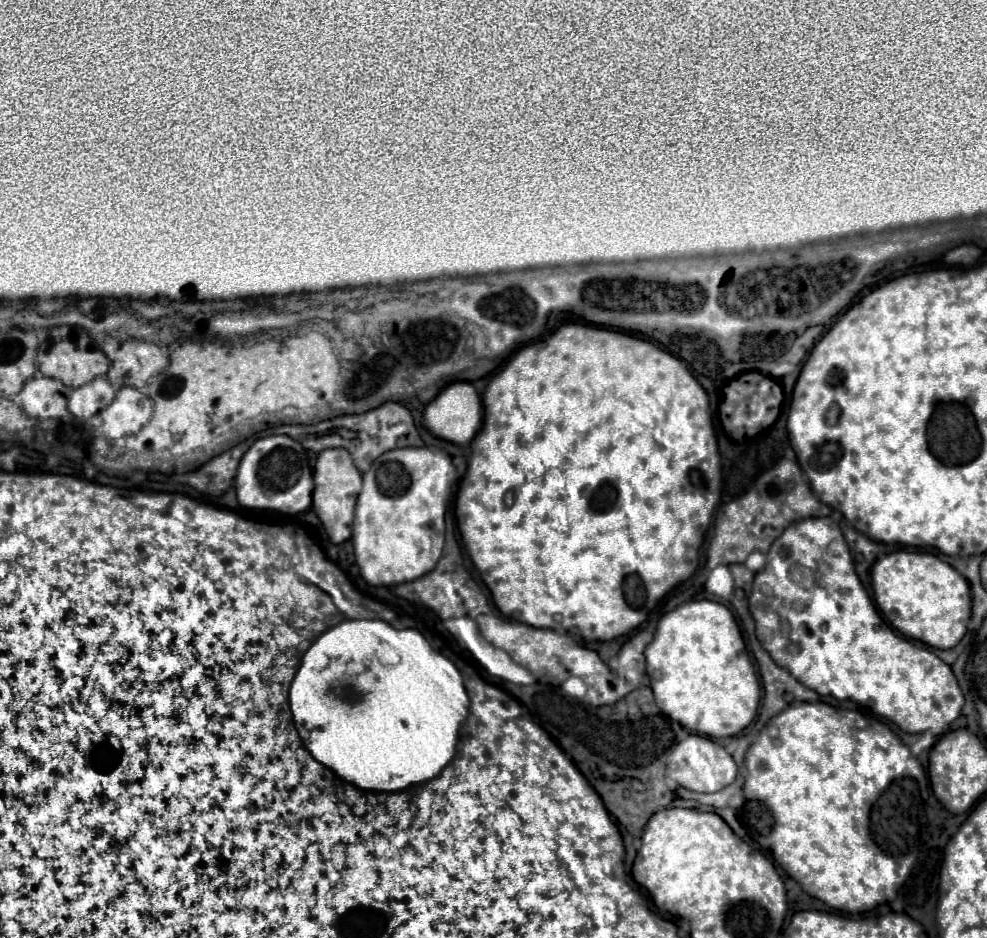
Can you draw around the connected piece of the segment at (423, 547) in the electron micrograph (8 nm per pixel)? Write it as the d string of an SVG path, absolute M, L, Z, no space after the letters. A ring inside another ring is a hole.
M435 448L389 450L379 456L363 474L363 488L357 498L353 520L353 548L361 576L369 586L395 586L411 582L437 566L445 544L445 510L453 484L453 474L455 468L449 454Z

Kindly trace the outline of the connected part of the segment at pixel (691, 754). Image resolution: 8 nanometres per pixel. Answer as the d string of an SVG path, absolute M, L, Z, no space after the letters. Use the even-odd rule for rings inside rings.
M672 722L672 730L674 741L671 748L673 749L671 754L667 756L667 770L665 772L679 786L683 786L687 790L693 790L693 792L717 792L717 790L729 786L735 780L737 764L723 746L719 746L711 738L692 734L677 722Z

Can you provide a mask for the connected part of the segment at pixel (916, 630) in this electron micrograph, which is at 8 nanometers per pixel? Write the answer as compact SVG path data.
M891 552L885 558L873 565L874 601L880 613L889 621L891 626L907 638L921 640L931 648L949 650L959 644L959 640L967 632L967 624L971 618L971 588L969 582L947 562L939 560L935 554L927 552Z

